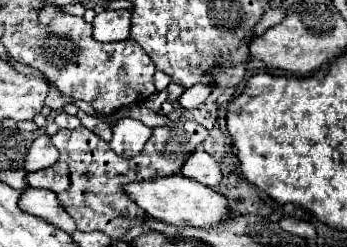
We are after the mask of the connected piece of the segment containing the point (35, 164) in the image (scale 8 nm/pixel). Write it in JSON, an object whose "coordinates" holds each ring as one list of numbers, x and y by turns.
{"coordinates":[[42,134,30,146,26,160,24,160,24,170,26,172,38,172,38,170,50,168,56,160,58,160,58,150,52,146,50,136]]}

